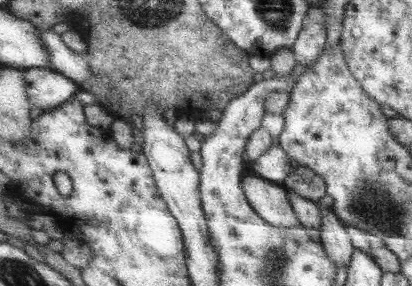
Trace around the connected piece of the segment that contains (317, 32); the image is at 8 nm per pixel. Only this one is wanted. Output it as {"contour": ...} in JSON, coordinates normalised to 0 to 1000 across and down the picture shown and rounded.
{"contour":[[[743,70],[704,175],[716,210],[743,241],[752,224],[762,224],[789,175],[789,140],[789,105],[782,91]]]}

